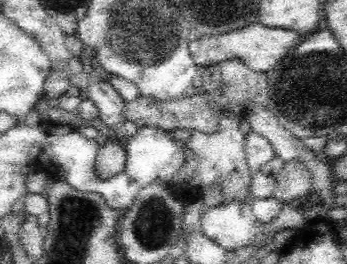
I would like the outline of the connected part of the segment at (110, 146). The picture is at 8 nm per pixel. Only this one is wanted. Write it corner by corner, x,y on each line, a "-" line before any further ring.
123,137
109,138
105,144
101,145
94,168
97,176
103,180
109,180
125,169
126,149
127,145

